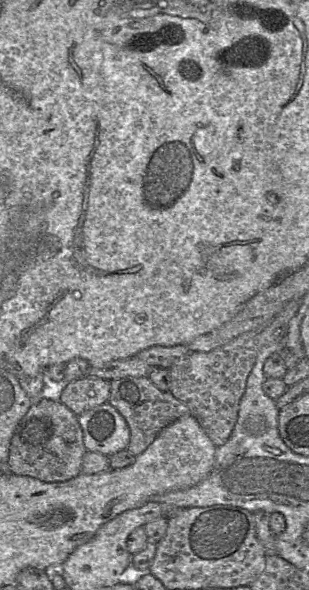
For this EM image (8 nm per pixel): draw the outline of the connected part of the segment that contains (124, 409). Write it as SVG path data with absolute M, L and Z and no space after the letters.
M148 376L124 377L110 381L110 395L107 402L126 420L130 429L127 450L134 456L144 452L163 428L191 413L186 404L175 398L170 391L158 389Z

